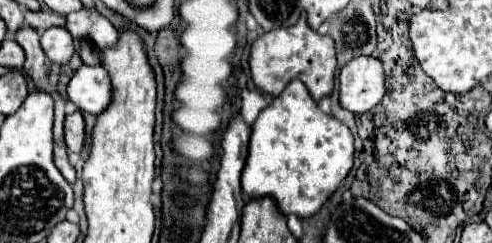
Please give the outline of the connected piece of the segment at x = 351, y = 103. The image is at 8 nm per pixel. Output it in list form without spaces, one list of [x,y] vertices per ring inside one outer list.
[[[359,56],[341,68],[339,102],[353,114],[363,114],[385,96],[383,62],[373,56]]]

